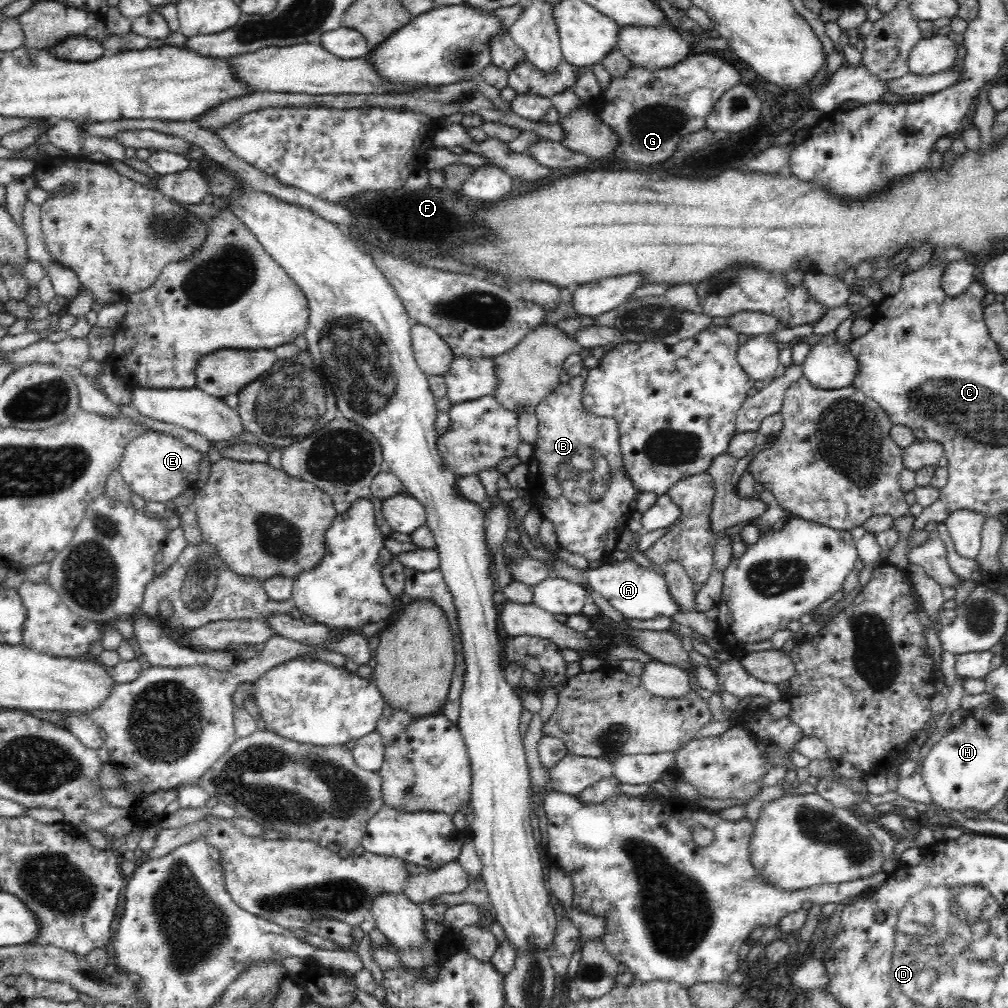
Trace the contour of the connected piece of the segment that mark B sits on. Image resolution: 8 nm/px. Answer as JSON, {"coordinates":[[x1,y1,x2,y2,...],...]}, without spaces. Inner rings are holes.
{"coordinates":[[576,376,576,378,570,379,567,384,562,384,556,387,554,392,551,392,548,396,546,396,546,398,544,398,544,400,542,400,542,402,540,402,540,404,538,404,537,407,534,408,533,411,539,422,539,433,537,442,533,445,533,455,529,458,527,463,529,466,529,485,526,490,534,503,534,506,539,510,541,517,549,520,554,525,561,548,574,552,574,554,584,556,588,562,596,560,604,562,605,558,608,558,608,556,615,551,616,543,618,542,620,535,627,529,626,524,633,513,633,510,630,508,630,504,632,504,632,500,634,500,637,493,636,489,634,489,634,485,632,485,632,481,628,479,628,475,626,475,626,471,623,467,622,453,620,452,619,447,620,433,618,421,612,417,598,417,596,415,592,415,592,413,588,413,588,411,584,409,581,399,584,384,584,378,582,378,582,376]]}

